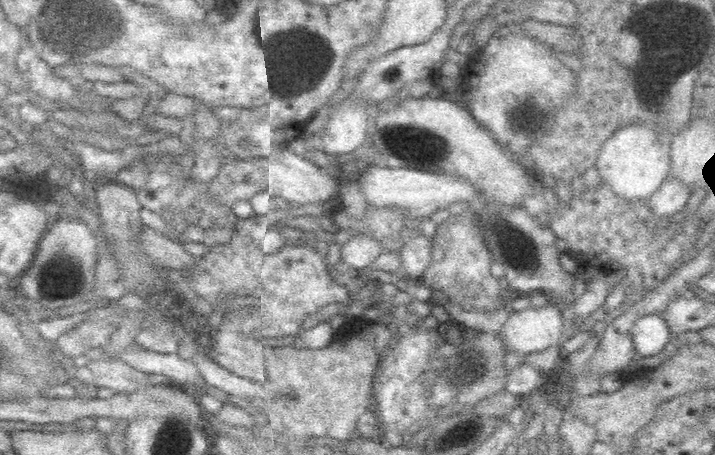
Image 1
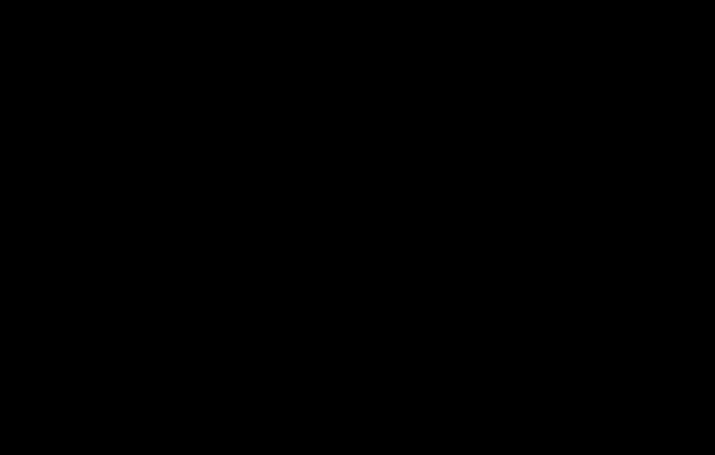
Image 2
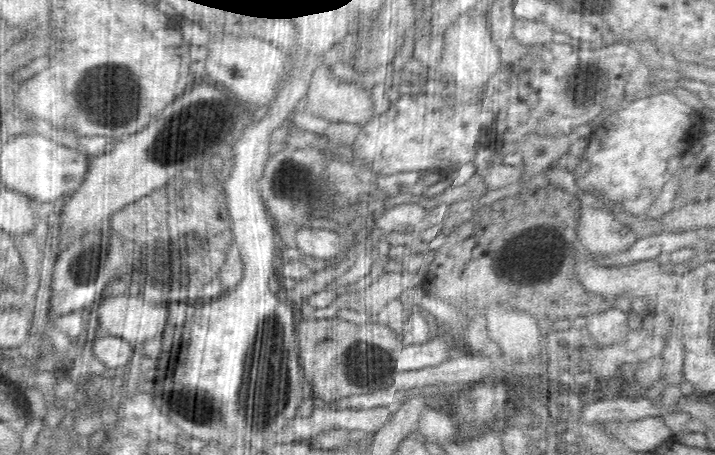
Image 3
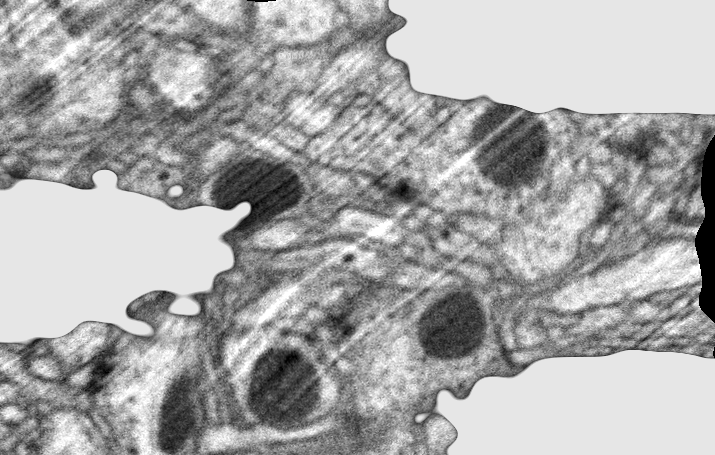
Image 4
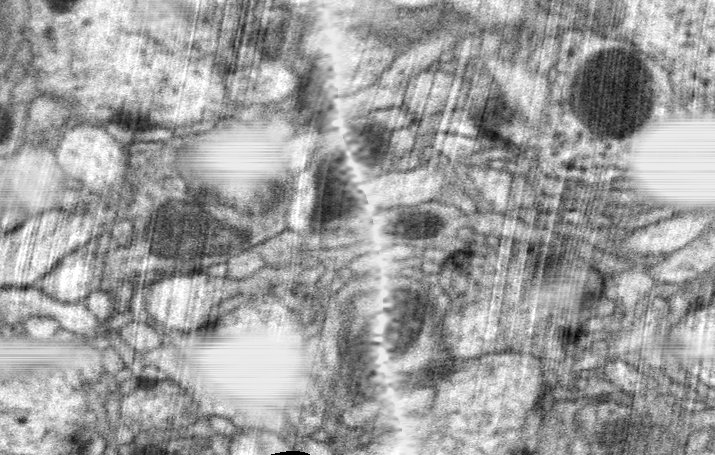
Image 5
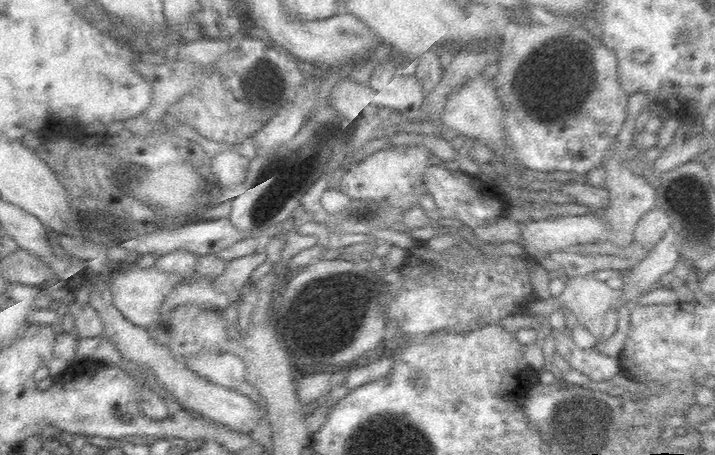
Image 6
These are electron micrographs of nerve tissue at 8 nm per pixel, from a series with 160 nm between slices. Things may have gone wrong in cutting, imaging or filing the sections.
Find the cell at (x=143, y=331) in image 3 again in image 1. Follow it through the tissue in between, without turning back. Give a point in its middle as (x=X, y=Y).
(x=533, y=330)

